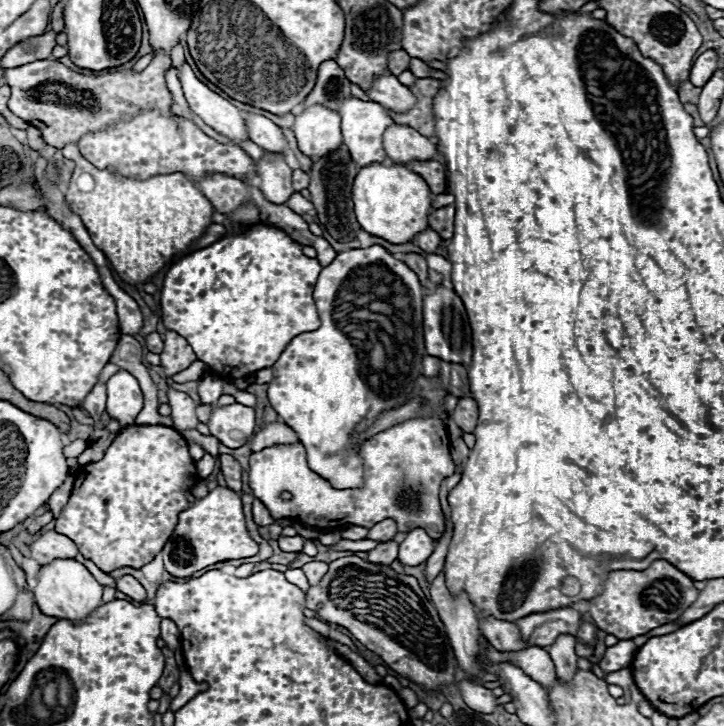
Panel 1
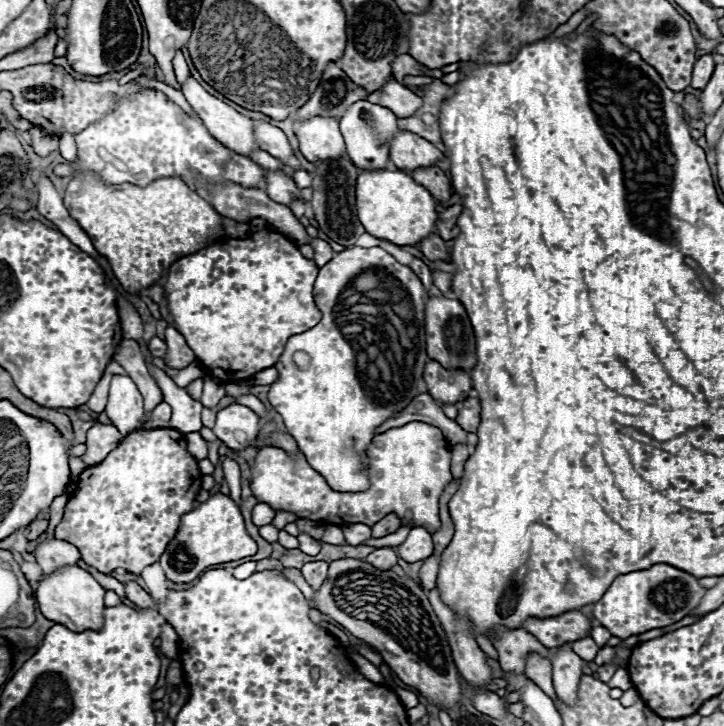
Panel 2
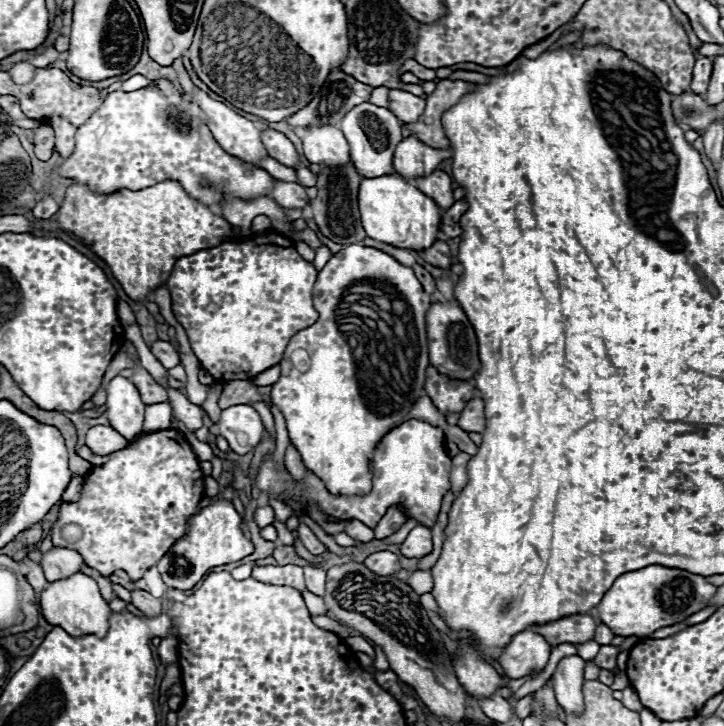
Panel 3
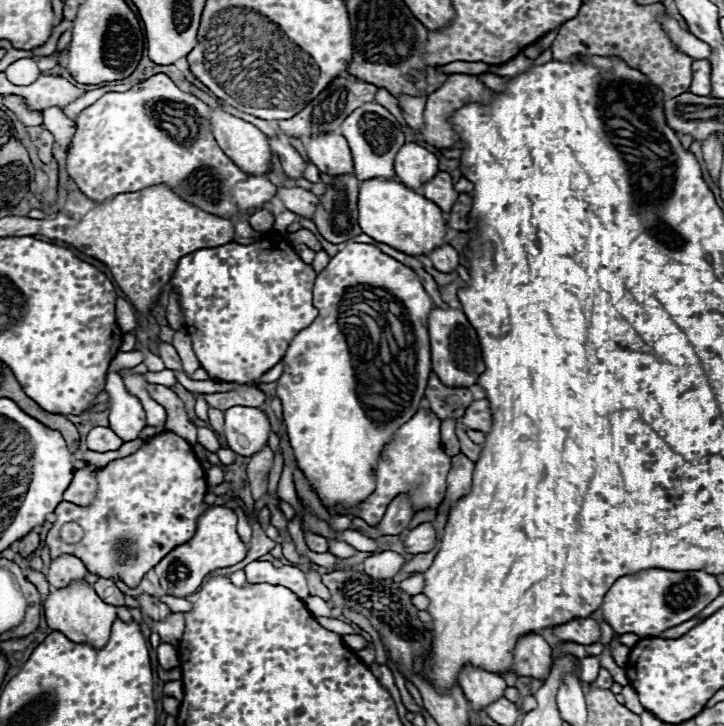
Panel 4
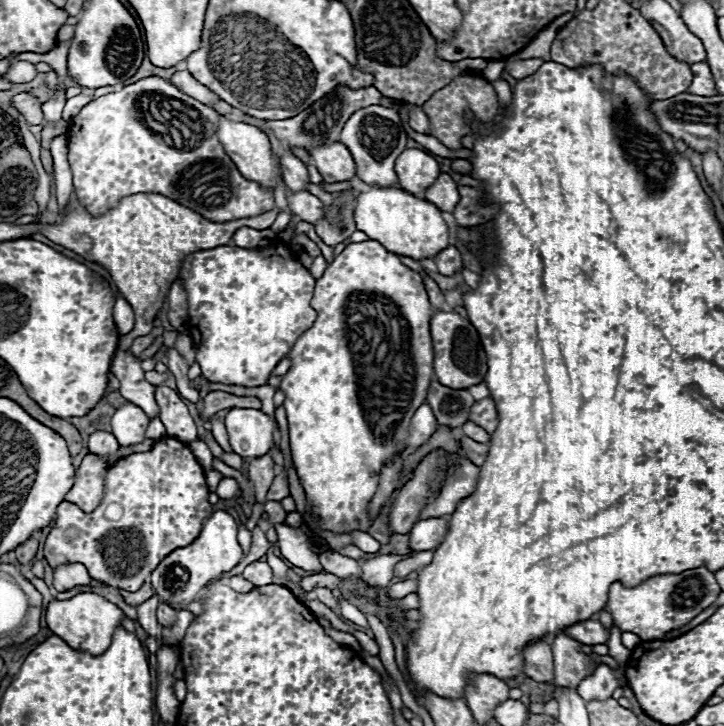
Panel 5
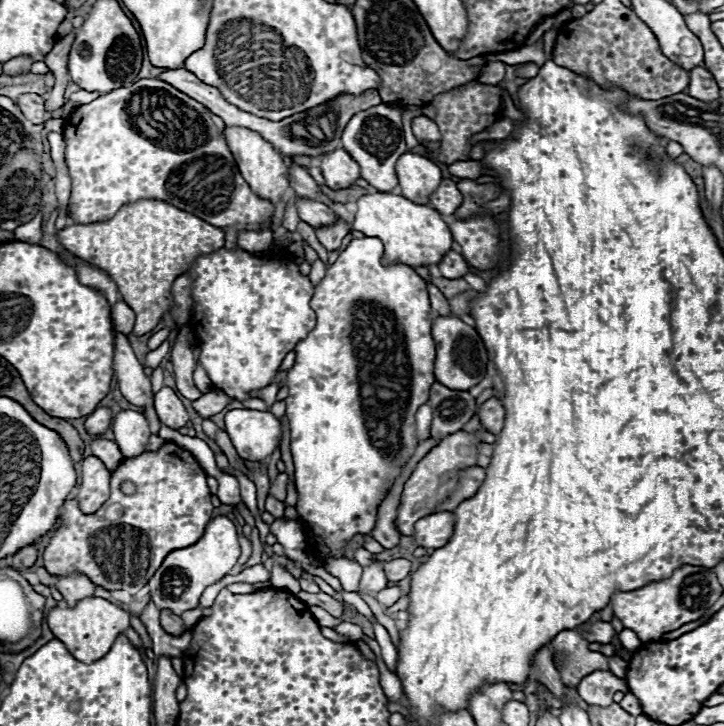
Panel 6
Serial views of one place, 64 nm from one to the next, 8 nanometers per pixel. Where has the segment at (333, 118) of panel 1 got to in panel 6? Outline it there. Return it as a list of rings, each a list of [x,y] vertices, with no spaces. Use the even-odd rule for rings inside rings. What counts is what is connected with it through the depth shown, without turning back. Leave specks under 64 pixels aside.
[[[336,150],[328,156],[320,156],[320,168],[326,178],[326,186],[332,190],[352,188],[360,178],[360,166],[350,158],[346,150]]]

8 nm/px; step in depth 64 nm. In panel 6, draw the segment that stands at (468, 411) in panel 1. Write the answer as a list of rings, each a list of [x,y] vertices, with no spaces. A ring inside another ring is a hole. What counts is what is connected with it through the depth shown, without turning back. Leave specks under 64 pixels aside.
[[[490,398],[490,400],[486,400],[486,402],[478,408],[476,414],[478,414],[480,422],[488,428],[488,432],[498,434],[498,432],[502,430],[502,426],[504,426],[504,418],[506,418],[506,410],[504,410],[504,406],[500,404],[498,398]]]

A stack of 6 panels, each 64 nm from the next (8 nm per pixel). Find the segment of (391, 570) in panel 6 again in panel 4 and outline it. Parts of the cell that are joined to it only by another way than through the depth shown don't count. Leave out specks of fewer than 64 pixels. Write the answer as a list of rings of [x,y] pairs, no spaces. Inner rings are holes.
[[[436,542],[436,548],[434,548],[434,550],[424,552],[424,554],[416,554],[416,556],[412,556],[412,560],[404,562],[402,568],[400,568],[400,572],[410,572],[410,574],[414,574],[414,572],[424,572],[424,570],[428,570],[430,564],[432,564],[432,560],[434,560],[434,556],[436,556],[436,552],[438,552],[438,542]]]

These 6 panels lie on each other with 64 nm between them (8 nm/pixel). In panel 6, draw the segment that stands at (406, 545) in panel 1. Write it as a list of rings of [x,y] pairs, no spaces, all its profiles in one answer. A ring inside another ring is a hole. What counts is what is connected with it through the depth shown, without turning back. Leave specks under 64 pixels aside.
[[[436,512],[416,522],[416,544],[424,548],[442,548],[454,534],[454,514]]]

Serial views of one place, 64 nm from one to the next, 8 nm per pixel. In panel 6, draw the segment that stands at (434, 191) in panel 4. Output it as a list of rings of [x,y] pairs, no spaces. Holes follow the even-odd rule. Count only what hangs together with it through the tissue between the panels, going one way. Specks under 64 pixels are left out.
[[[442,180],[440,188],[430,196],[430,206],[438,210],[442,216],[452,216],[462,204],[462,194],[456,188],[454,180]]]

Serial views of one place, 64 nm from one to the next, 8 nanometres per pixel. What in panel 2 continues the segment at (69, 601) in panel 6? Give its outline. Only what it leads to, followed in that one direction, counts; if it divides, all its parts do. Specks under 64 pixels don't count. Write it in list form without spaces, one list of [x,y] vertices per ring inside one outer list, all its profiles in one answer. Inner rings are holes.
[[[44,540],[36,546],[36,562],[40,564],[44,574],[54,574],[58,568],[64,566],[76,566],[80,560],[80,552],[76,546],[64,542],[64,540]]]

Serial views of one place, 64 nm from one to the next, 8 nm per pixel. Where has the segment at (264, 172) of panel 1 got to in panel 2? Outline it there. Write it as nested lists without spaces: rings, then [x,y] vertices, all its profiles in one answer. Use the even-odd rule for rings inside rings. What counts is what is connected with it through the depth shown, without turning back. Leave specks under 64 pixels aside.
[[[266,170],[266,188],[264,190],[274,202],[284,204],[284,206],[290,206],[290,202],[300,198],[300,188],[296,186],[296,182],[282,172]]]

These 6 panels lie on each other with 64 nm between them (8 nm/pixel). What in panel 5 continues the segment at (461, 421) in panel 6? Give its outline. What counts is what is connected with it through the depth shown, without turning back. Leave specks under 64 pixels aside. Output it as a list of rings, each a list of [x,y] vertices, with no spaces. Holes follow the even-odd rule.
[[[434,378],[428,388],[426,402],[430,404],[430,408],[436,416],[438,428],[446,426],[446,428],[454,430],[454,428],[460,428],[468,420],[474,398],[470,396],[468,390],[454,390],[454,388],[442,386]]]

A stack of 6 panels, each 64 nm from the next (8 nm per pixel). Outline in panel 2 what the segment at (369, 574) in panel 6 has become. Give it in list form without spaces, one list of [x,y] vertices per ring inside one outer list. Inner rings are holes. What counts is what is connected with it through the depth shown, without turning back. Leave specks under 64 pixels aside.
[[[388,546],[388,548],[378,548],[378,550],[374,550],[374,552],[366,558],[366,562],[372,564],[374,568],[378,568],[378,570],[392,570],[392,566],[396,566],[396,562],[398,562],[398,556],[396,556],[396,552]]]

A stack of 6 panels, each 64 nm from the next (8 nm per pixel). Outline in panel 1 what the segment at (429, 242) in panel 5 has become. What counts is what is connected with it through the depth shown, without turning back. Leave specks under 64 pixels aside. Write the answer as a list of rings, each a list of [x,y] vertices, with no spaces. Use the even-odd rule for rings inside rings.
[[[382,162],[360,168],[352,186],[352,200],[360,226],[368,234],[384,238],[392,244],[412,242],[416,234],[430,228],[428,216],[432,214],[432,194],[424,180],[404,164]]]

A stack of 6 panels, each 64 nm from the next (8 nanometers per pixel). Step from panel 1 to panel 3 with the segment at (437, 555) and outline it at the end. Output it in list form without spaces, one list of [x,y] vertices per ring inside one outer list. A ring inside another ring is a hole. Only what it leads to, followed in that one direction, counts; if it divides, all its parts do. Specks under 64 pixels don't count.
[[[416,570],[410,580],[408,586],[416,592],[416,594],[426,594],[432,590],[432,578],[430,578],[430,570]]]

